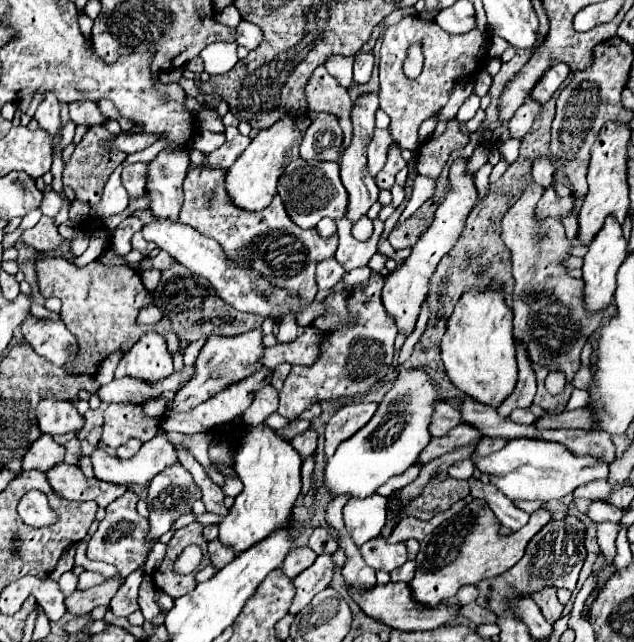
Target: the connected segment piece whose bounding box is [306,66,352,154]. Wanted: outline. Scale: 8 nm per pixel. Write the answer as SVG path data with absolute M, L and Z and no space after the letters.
M320 66L314 70L310 84L306 86L306 100L312 112L328 112L338 118L340 128L344 132L344 142L340 146L340 154L342 154L352 140L352 122L350 122L352 100L346 88L340 86L338 80L330 76L324 66Z

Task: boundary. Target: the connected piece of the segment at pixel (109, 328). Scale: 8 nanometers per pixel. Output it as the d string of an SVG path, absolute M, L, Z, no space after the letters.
M40 258L36 260L36 274L38 274L40 294L44 298L56 296L62 302L60 318L78 342L78 352L70 356L64 368L66 374L96 376L100 370L100 364L110 354L114 352L126 354L140 340L142 334L158 332L162 338L166 338L168 332L174 332L166 316L152 326L136 324L140 308L152 304L152 296L146 292L138 272L126 264L104 266L102 262L96 260L84 268L76 268L66 258Z

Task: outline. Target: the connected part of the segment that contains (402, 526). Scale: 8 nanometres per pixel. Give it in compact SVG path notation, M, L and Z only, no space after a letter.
M460 500L460 502L456 502L452 508L448 508L446 512L442 512L442 514L438 514L438 516L434 516L432 520L428 520L428 522L422 522L422 520L418 520L418 518L404 518L400 524L398 524L398 528L392 532L392 536L388 538L388 542L394 542L394 544L398 544L398 542L404 542L404 540L408 540L408 538L416 538L416 540L422 540L426 534L430 534L436 526L440 526L444 520L448 520L448 518L452 518L454 514L458 514L462 508L466 506L466 502L464 500Z

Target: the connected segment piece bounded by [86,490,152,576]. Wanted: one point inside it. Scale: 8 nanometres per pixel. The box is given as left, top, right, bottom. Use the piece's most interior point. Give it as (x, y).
(120, 539)

